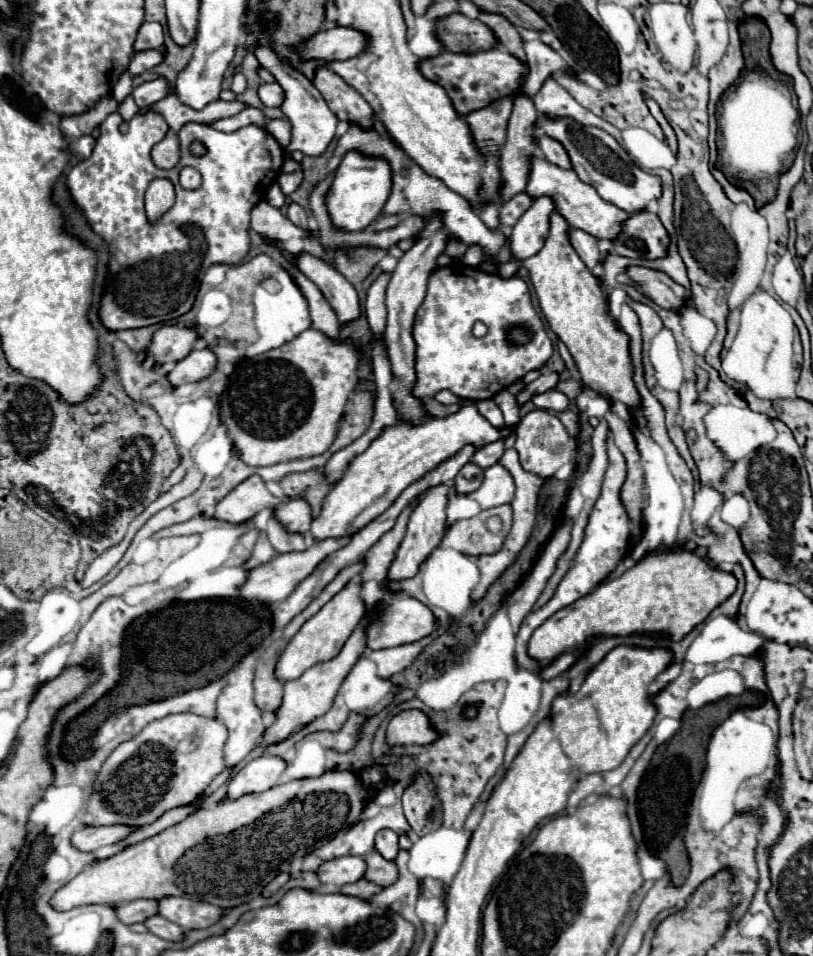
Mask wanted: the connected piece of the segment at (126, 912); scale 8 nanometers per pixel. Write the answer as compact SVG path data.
M139 899L139 901L131 901L131 903L119 903L117 905L117 917L125 923L125 925L133 925L133 923L143 923L145 919L157 915L157 901L149 901L149 899Z

